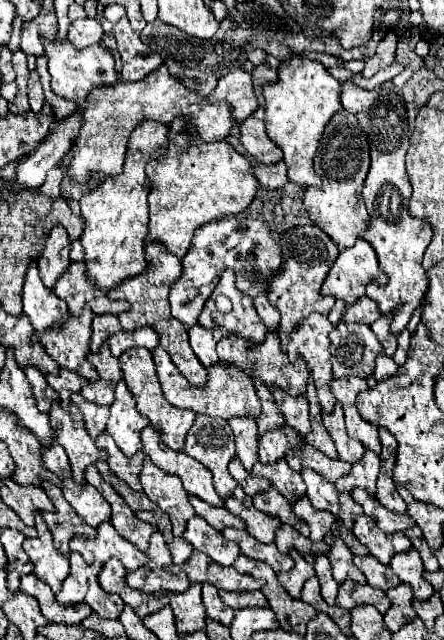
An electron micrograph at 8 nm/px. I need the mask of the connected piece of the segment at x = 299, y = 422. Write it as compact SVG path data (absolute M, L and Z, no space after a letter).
M272 389L274 401L284 417L284 421L300 435L310 433L310 419L308 419L308 401L306 397L288 397L282 389Z

